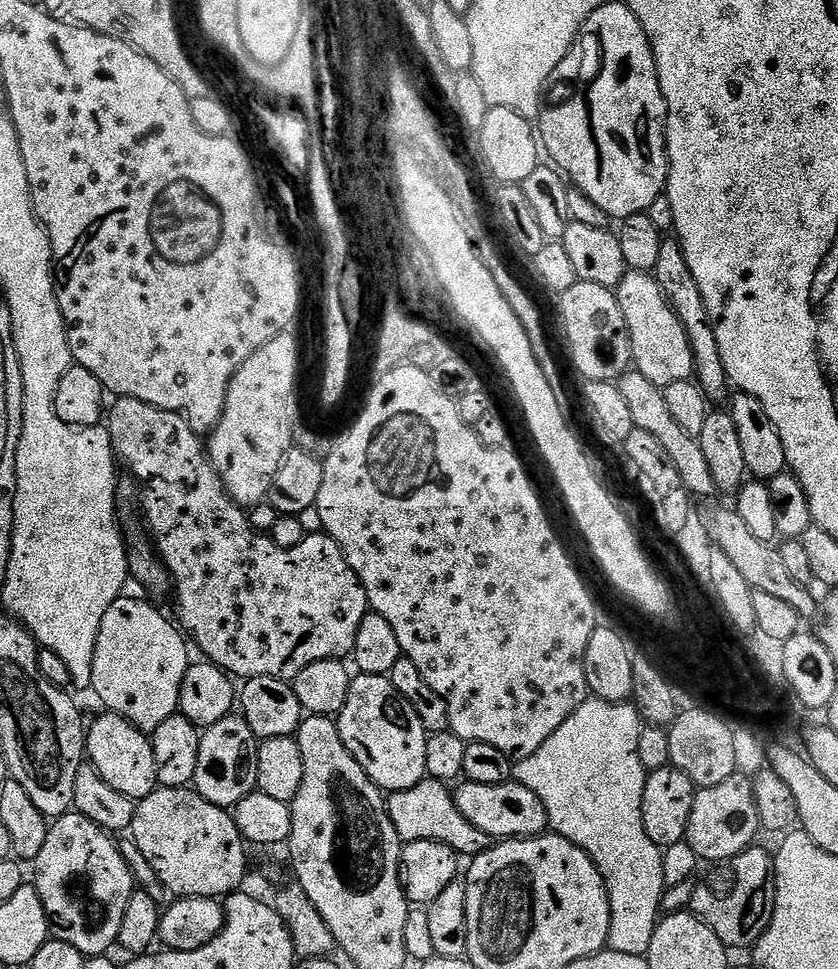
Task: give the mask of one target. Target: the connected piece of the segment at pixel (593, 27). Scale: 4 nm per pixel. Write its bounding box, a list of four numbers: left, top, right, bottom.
[538,2,668,222]

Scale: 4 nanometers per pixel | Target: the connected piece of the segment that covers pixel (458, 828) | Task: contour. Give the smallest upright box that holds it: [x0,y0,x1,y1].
[387,778,490,858]

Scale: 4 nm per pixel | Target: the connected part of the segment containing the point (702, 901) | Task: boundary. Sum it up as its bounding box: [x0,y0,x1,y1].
[691,846,776,950]

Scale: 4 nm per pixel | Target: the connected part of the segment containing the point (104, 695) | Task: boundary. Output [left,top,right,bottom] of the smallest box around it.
[91,595,190,734]

